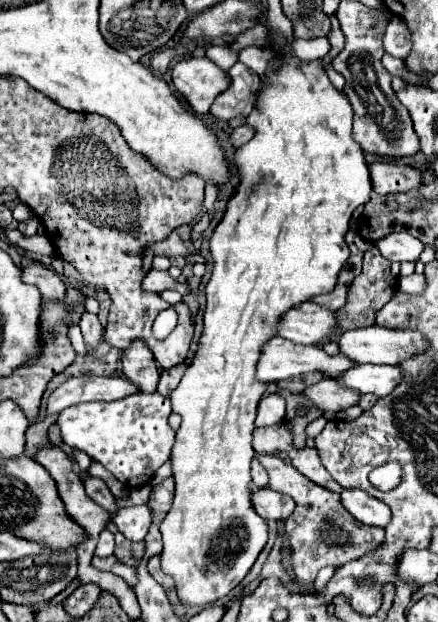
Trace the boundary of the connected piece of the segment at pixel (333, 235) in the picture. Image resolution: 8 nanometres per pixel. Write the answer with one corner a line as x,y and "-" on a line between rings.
259,16
257,20
265,26
267,42
277,50
277,56
269,62
261,90
255,94
253,112
245,122
255,136
239,146
233,156
241,182
227,200
225,214
209,238
213,268
207,282
201,348
169,396
173,412
177,412
183,422
171,450
175,498
161,522
161,568
175,578
175,592
183,606
207,606
225,598
247,576
267,542
267,524
249,502
249,470
251,458
255,456
251,432
257,402
265,392
265,384
253,378
259,350
265,340
273,338
275,322
283,312
335,286
337,272
349,258
349,248
343,238
349,230
351,214
359,204
367,204
373,192
369,162
365,160
361,144
353,138
353,106
349,98
329,82
321,58
297,58
291,40
275,34
267,24
267,16

